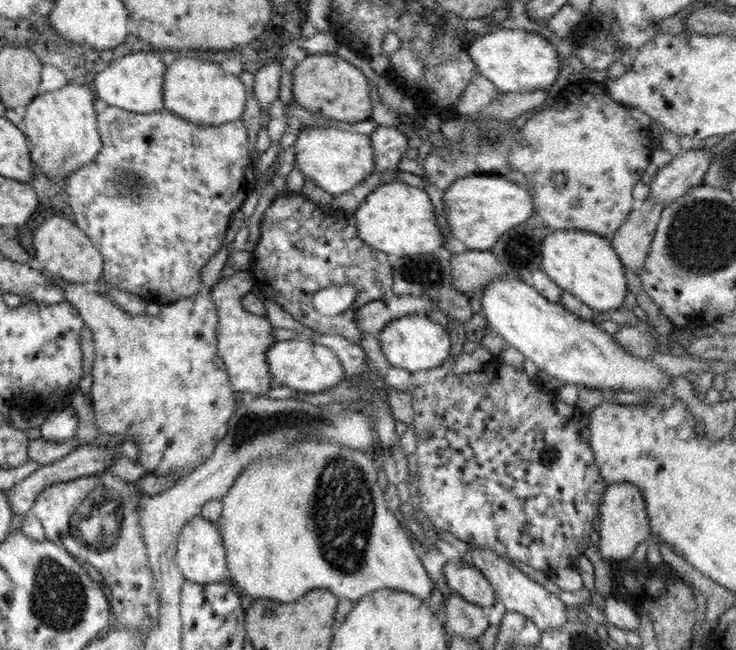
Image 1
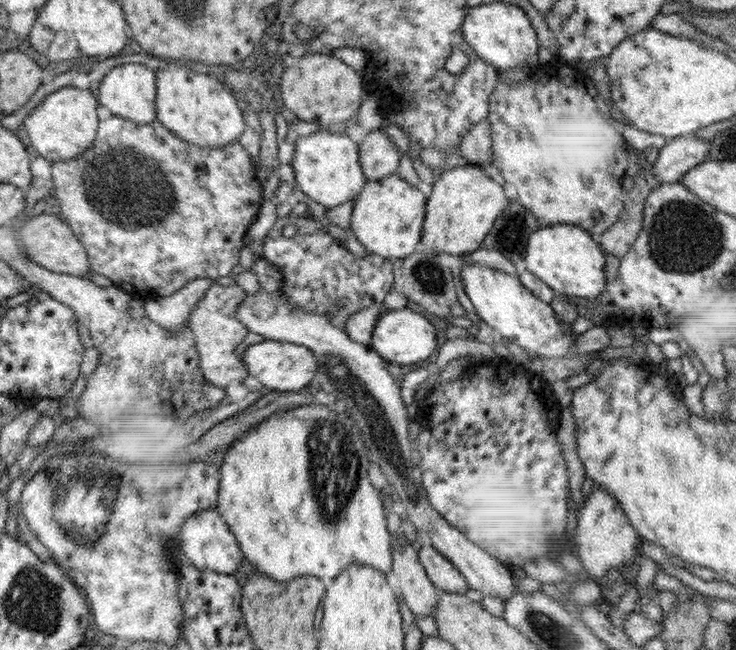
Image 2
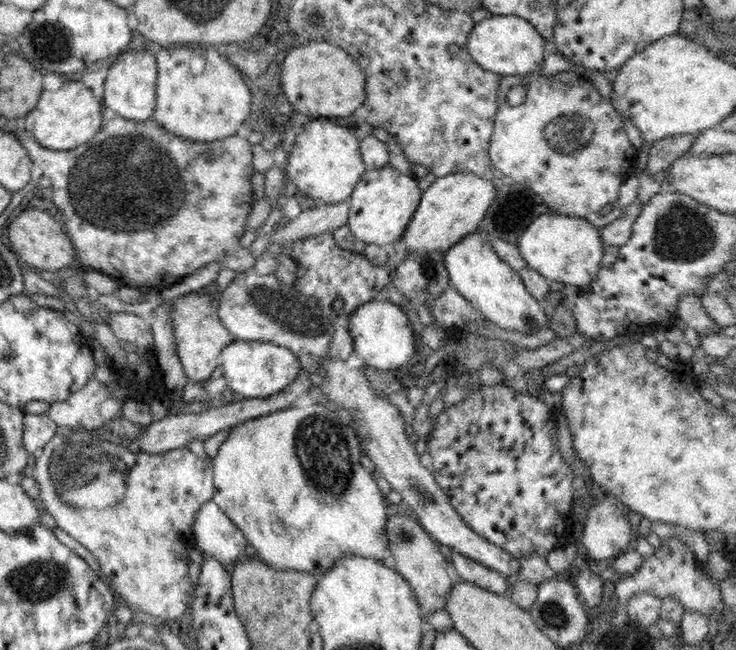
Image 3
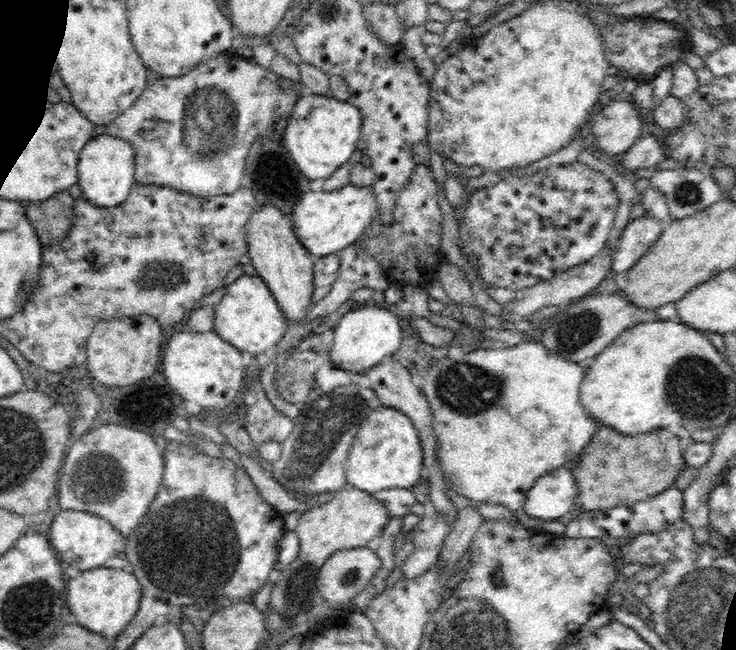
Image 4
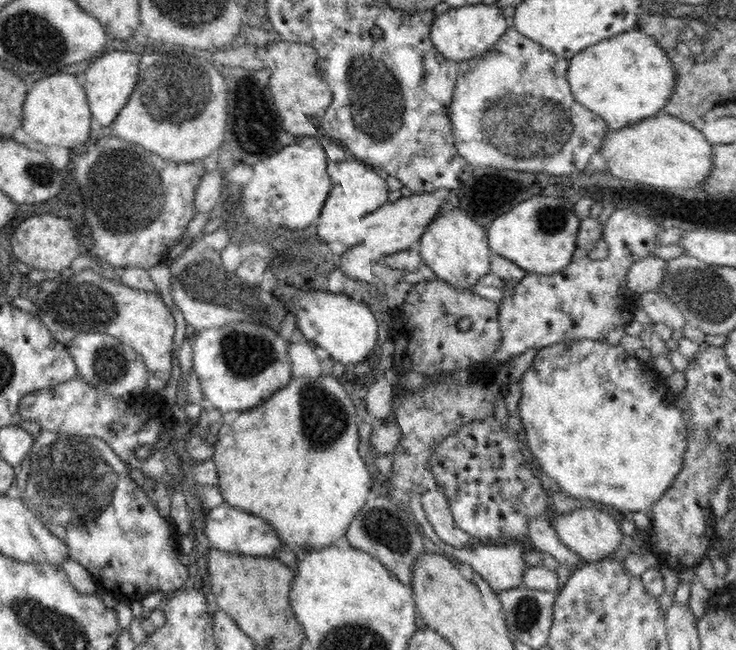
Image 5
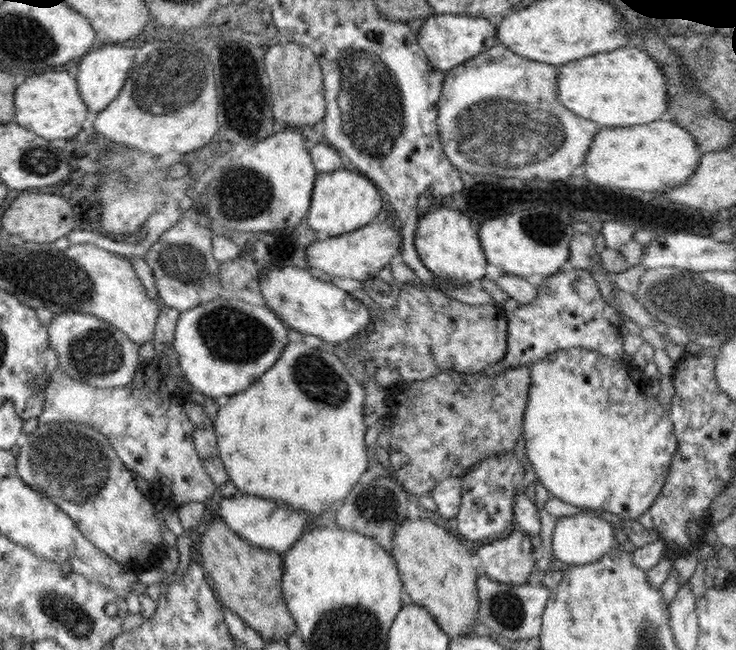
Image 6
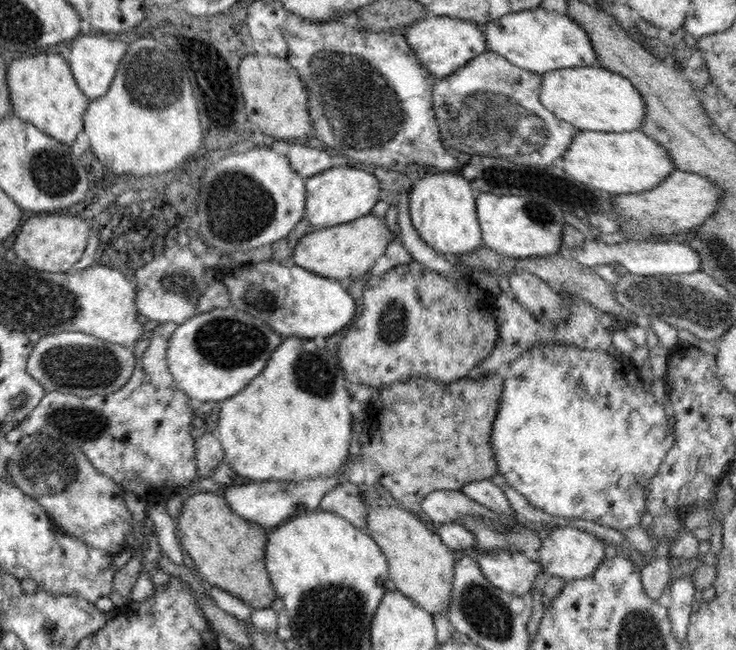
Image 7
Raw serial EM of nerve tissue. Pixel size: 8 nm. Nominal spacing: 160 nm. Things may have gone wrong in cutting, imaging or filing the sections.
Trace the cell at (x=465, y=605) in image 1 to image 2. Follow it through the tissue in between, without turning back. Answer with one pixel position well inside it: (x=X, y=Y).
(x=421, y=597)

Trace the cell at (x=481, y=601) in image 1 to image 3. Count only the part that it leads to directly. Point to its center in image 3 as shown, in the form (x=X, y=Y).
(x=469, y=571)

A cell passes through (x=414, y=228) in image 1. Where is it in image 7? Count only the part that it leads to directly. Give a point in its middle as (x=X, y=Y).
(x=335, y=196)

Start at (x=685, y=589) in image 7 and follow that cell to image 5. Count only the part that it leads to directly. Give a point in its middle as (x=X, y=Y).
(x=685, y=644)

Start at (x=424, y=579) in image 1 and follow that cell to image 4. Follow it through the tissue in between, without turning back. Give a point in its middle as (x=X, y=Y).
(x=504, y=416)

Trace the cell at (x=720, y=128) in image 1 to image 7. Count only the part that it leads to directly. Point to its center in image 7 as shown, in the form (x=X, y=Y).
(x=597, y=100)

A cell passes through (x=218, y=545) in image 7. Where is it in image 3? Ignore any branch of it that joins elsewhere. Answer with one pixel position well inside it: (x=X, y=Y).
(x=274, y=606)

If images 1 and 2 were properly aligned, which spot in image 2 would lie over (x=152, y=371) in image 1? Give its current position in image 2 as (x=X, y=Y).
(x=148, y=367)

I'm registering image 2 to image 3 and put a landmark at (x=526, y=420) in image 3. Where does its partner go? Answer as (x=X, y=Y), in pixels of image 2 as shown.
(x=518, y=416)

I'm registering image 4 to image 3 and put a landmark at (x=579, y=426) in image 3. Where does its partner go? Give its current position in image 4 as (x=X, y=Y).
(x=502, y=142)

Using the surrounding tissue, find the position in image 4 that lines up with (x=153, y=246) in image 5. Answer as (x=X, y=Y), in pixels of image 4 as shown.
(x=248, y=528)

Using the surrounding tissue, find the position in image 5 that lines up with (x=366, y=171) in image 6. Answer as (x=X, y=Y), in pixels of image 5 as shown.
(x=365, y=161)

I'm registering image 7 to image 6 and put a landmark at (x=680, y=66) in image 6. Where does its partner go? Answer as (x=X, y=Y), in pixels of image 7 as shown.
(x=671, y=90)

